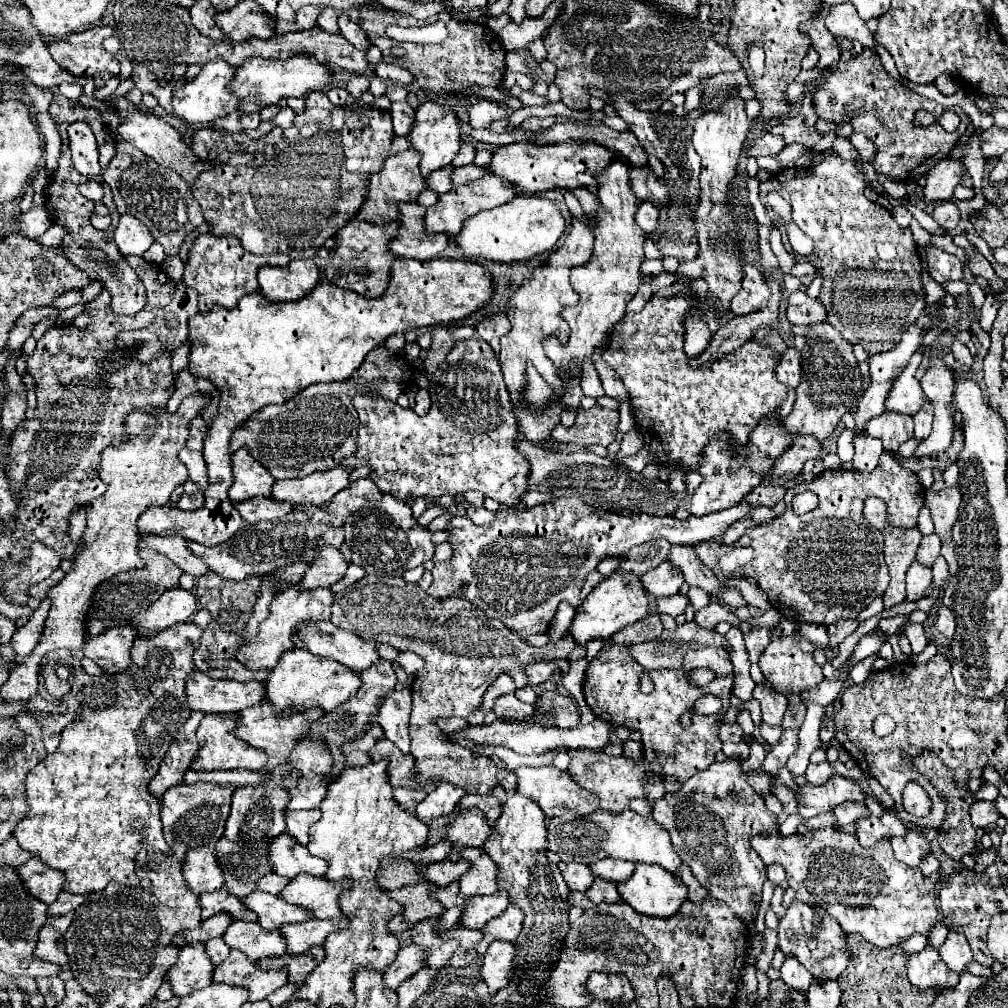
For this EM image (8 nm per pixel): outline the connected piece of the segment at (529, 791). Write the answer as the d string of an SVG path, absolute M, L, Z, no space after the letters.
M551 765L533 769L519 767L515 769L515 775L517 775L517 793L531 797L549 819L563 815L563 811L573 811L579 815L589 815L591 811L595 811L595 797L587 797L587 793L583 793L583 789L579 789L579 785L575 785L565 771L559 771Z

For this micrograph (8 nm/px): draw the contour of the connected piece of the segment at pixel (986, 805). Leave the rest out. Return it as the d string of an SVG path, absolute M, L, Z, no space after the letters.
M989 801L973 803L971 809L969 809L969 815L971 815L971 823L975 827L977 842L983 837L985 829L1001 817L997 807L995 807L995 803L989 803Z

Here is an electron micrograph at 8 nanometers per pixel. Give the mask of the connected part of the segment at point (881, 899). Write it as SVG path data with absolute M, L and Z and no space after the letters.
M827 827L803 835L795 833L789 837L781 837L777 833L767 837L755 835L751 837L751 847L757 851L765 865L777 863L785 869L787 883L795 889L799 901L823 905L823 909L827 909L827 913L831 913L831 917L837 919L845 933L859 933L865 941L877 947L899 945L913 933L927 935L937 923L937 891L941 883L941 873L935 871L933 875L925 877L919 869L903 865L891 853L891 843L887 839L881 839L871 847L861 847L859 841L855 841L855 835Z

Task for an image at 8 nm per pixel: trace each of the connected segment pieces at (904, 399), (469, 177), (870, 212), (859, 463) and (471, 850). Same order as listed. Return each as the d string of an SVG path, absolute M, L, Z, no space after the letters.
M917 349L915 355L911 357L911 361L907 363L907 367L901 371L899 383L893 385L885 402L885 408L889 411L903 413L903 415L915 415L929 401L925 397L919 381L915 379L915 371L921 363L921 357L923 357L923 351Z
M465 165L465 167L459 167L459 169L453 169L451 173L451 183L453 185L467 185L479 177L485 175L485 169L479 167L479 165Z
M837 153L827 155L815 167L787 167L775 173L769 181L759 185L759 197L763 205L765 195L771 191L777 191L781 197L783 191L788 192L793 223L815 241L815 257L807 257L807 261L811 261L823 275L819 303L827 311L827 321L835 329L843 331L849 343L859 343L869 355L893 349L899 343L899 337L903 337L905 329L921 317L925 305L923 287L919 279L921 259L917 245L911 237L911 229L899 227L885 207L869 201L863 195L865 177L861 167L855 161L839 157Z
M857 435L855 437L855 457L853 457L853 469L855 471L873 471L877 467L877 461L883 453L881 441L867 437L867 435Z
M467 847L461 851L461 859L469 861L471 867L459 877L459 895L489 895L495 893L495 863L479 847Z

